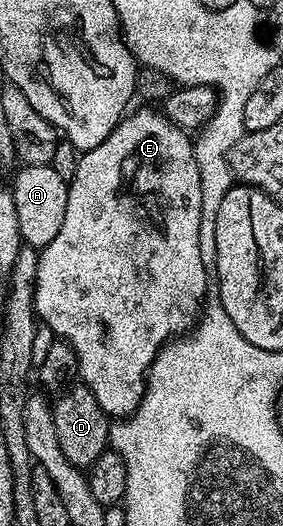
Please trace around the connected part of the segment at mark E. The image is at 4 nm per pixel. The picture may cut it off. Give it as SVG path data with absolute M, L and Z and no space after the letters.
M141 107L138 113L130 112L117 122L116 127L99 143L99 147L84 150L77 162L77 170L69 182L67 195L67 215L63 215L63 227L59 227L59 235L51 239L39 253L39 271L35 285L35 303L33 308L40 324L53 332L54 338L65 341L77 356L77 371L80 380L95 395L99 407L108 413L110 418L124 419L132 415L139 407L145 394L145 383L151 363L157 358L157 352L170 341L186 334L197 324L206 304L205 292L211 289L211 273L203 263L203 255L199 251L199 223L203 211L203 191L199 179L199 167L195 159L193 141L190 134L180 129L169 120L164 112L152 113L152 108Z

